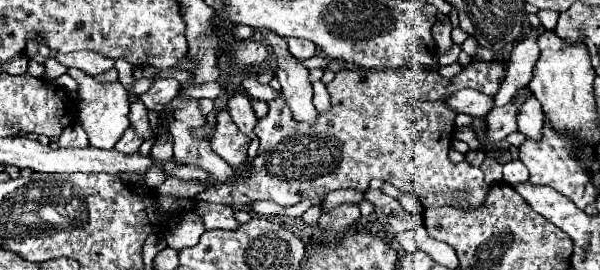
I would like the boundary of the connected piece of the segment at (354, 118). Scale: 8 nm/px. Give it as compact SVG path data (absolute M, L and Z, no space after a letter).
M499 60L471 62L453 78L443 78L435 70L427 68L339 70L335 80L327 84L327 92L331 96L331 110L321 112L315 124L295 122L283 96L277 96L275 100L269 102L267 116L261 118L255 126L255 136L261 142L257 156L249 162L245 170L233 174L227 184L203 190L195 200L227 204L233 208L245 206L253 200L273 200L281 206L293 206L305 198L323 200L329 192L339 188L355 188L365 192L369 182L373 178L379 178L397 186L399 190L411 192L423 202L425 208L433 206L453 206L459 210L481 208L489 192L481 168L473 168L469 162L453 164L449 160L457 112L449 108L445 100L453 92L463 88L473 88L487 96L495 96L503 80L505 80L505 64Z

